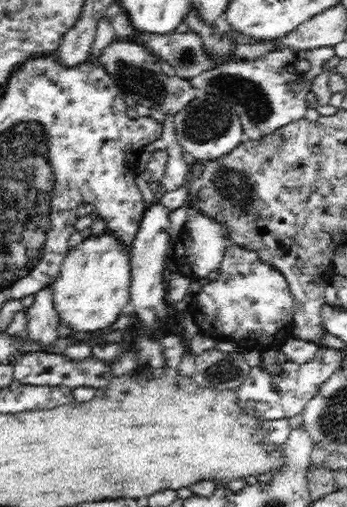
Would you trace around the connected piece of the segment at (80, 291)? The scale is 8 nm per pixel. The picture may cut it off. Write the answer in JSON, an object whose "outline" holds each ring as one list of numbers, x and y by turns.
{"outline":[[111,234,92,235,69,250,62,270,50,285,59,320,74,332,96,332,110,328,130,300,129,249]]}

